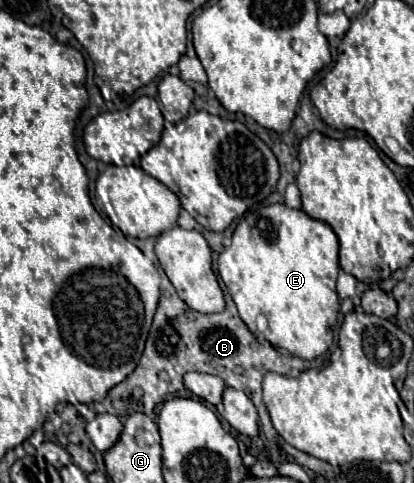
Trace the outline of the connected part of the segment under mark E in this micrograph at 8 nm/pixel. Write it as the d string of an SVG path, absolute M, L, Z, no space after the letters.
M284 203L248 211L232 235L232 245L226 247L218 257L218 273L246 327L258 335L256 319L262 313L268 321L268 331L260 333L260 337L272 347L286 349L294 357L306 361L324 355L334 341L332 327L336 325L340 311L340 299L336 293L339 271L339 241L336 233L326 223L308 217L304 211L288 209Z

